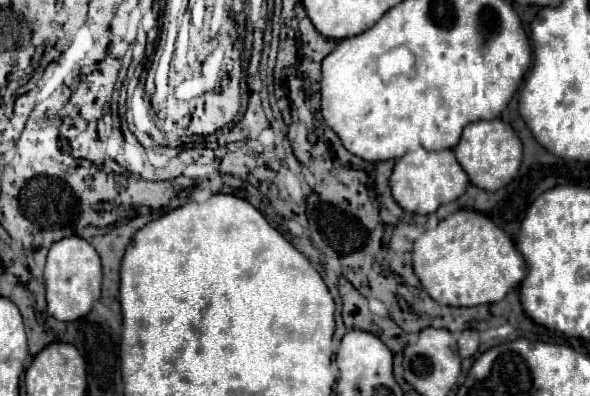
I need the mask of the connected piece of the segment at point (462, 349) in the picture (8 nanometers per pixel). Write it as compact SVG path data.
M468 329L468 331L462 331L460 333L460 337L458 337L458 353L460 353L462 359L472 357L478 351L478 345L480 345L478 331Z

